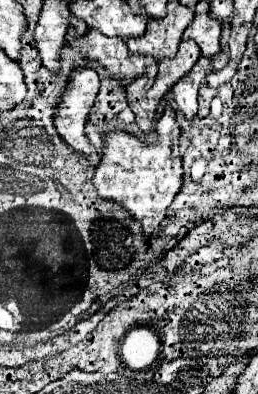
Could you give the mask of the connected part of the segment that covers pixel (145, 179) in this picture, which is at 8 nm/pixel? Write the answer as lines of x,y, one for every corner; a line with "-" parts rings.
165,105
161,119
155,125
157,141
145,143
135,135
113,129
103,139
103,155
95,169
93,185
103,199
115,201
125,207
141,225
145,235
151,235
159,223
165,219
167,207
173,203
181,189
183,167
179,153
179,125
175,121
175,111

